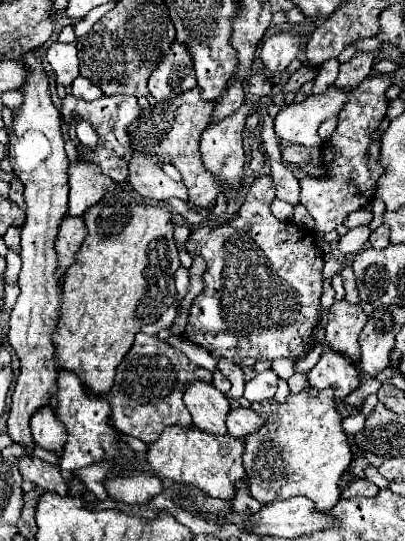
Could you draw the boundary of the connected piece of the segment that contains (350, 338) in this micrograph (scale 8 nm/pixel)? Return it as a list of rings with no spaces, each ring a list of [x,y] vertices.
[[[346,300],[334,302],[328,310],[328,324],[326,324],[326,342],[332,350],[342,352],[356,364],[360,362],[360,346],[358,334],[362,332],[364,324],[368,322],[368,314],[362,310],[360,304],[350,304]]]

